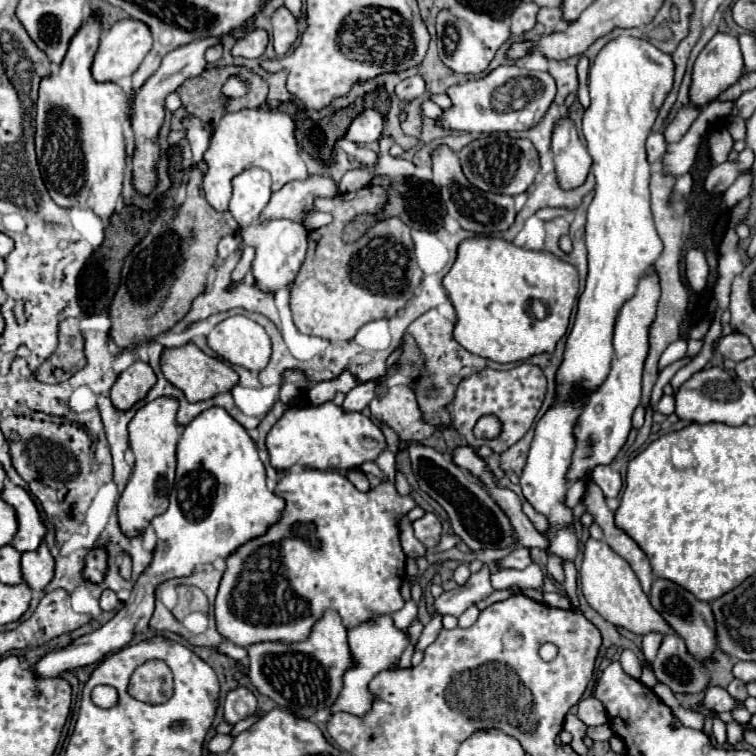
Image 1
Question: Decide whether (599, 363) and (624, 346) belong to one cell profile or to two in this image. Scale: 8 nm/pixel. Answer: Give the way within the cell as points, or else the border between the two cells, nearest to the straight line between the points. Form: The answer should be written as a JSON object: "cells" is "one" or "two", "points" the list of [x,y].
{"cells":"two","points":[[582,415],[588,397],[594,395],[610,376],[615,359],[613,348],[615,324],[623,304],[626,304],[627,300],[630,300],[635,293]]}

